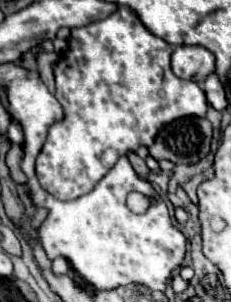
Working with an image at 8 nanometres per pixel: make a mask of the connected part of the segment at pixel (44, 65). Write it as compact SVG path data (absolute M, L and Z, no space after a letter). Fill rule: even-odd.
M40 51L36 56L40 80L48 86L50 92L54 92L54 74L52 74L52 68L54 68L54 62L56 60L58 60L58 54L56 52Z

